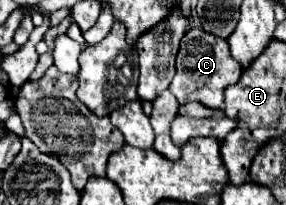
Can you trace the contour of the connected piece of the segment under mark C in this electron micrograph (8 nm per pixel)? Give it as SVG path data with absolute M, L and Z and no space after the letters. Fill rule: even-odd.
M191 28L181 38L181 48L177 54L177 74L171 80L169 90L175 94L179 104L187 102L201 102L209 108L223 108L223 90L229 84L235 84L241 76L243 68L233 60L229 52L227 40L221 40L203 28Z

